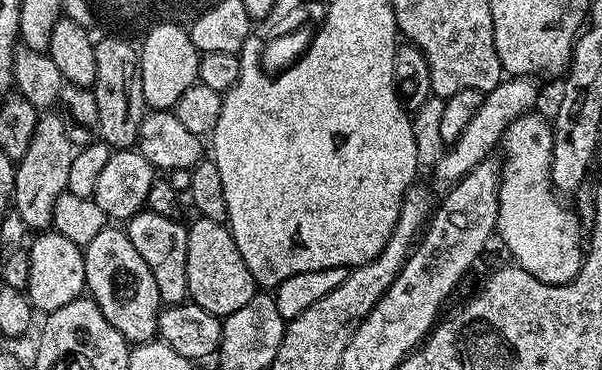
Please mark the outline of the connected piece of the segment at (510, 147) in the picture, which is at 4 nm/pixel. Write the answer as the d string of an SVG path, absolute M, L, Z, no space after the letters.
M528 114L526 116L519 116L514 122L509 125L503 132L501 139L501 151L503 150L503 156L501 155L501 171L499 174L499 205L497 206L497 218L495 226L497 229L498 239L503 239L505 247L511 251L511 256L515 259L514 263L525 269L529 273L532 280L540 280L546 284L567 284L570 280L576 280L577 274L581 270L581 266L585 262L585 235L583 236L583 230L585 234L585 228L579 225L579 220L562 204L564 201L560 199L558 195L553 191L551 186L551 151L553 150L553 138L551 137L553 128L550 123L547 124L541 117L535 116L536 114Z

